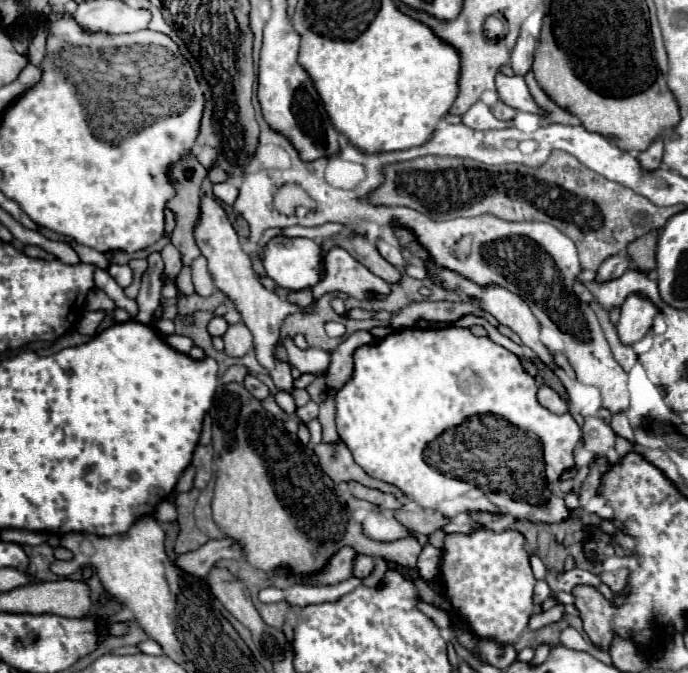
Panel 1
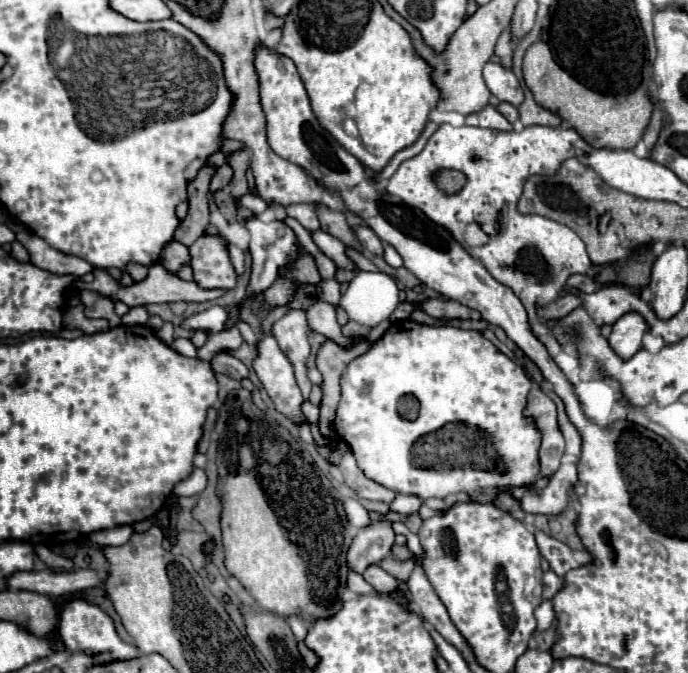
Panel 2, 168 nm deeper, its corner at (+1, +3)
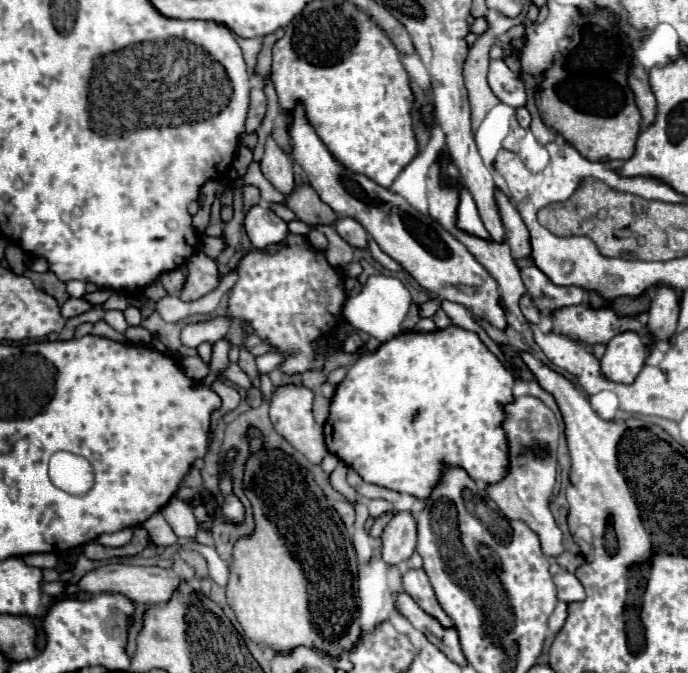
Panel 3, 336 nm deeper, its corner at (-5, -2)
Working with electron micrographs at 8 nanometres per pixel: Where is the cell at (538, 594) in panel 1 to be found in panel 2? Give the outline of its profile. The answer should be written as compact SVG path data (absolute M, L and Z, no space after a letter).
M554 571L544 573L544 599L552 599L564 587L564 579L558 577Z

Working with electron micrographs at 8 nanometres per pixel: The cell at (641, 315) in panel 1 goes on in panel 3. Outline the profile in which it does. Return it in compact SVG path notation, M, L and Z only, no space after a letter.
M622 332L608 342L600 366L606 378L630 384L644 366L646 354L648 350L636 332Z

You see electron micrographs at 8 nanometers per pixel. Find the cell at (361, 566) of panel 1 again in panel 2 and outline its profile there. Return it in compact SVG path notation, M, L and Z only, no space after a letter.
M378 565L368 567L364 571L364 579L380 593L380 595L394 595L398 591L398 579L394 579L392 575L388 575L384 569L380 569Z

